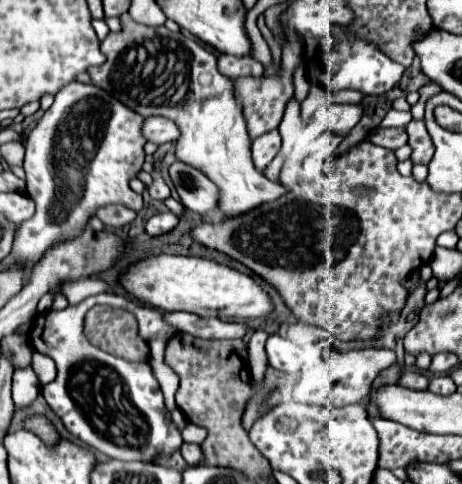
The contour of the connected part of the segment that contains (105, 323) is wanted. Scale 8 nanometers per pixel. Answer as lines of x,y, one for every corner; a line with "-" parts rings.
95,305
85,315
85,337
103,351
127,361
151,361
149,345
137,335
137,321
123,309

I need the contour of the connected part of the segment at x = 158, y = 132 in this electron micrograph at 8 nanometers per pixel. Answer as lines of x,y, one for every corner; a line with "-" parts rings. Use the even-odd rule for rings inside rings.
147,117
143,121
143,127
141,127
141,133
147,141
155,143
155,145
161,145
161,143
173,143
177,141
177,125
171,121
171,119
165,119
165,117

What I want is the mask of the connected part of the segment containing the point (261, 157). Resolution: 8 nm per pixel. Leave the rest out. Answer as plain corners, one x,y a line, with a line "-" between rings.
277,129
253,139
251,153
253,153
253,163
255,163
257,171
263,171
273,161
279,147
281,147
281,135

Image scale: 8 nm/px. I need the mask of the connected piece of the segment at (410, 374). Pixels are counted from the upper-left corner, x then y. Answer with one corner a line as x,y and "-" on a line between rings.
405,371
403,377
401,377
401,385
415,389
415,391
425,391
427,385
429,385
429,379
425,375
415,373
415,371

